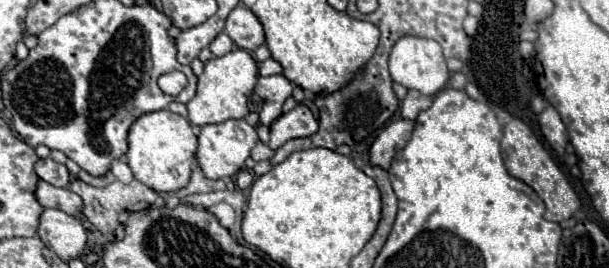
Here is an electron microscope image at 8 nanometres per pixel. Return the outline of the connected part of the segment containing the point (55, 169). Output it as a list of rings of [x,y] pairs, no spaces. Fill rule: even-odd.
[[[51,157],[49,159],[39,159],[35,163],[35,173],[39,179],[55,185],[55,187],[69,187],[69,171],[65,165],[55,163]]]

